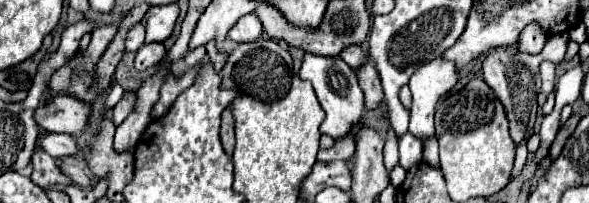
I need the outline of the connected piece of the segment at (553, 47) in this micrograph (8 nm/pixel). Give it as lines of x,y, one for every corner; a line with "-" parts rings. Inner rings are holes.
552,35
546,43
546,47
542,49
542,53
538,55
526,55
526,53
508,53
508,49
494,49
486,53
486,59
482,63
482,71
484,71
484,81
488,83
488,87
496,93
496,97
502,101
504,109
506,109
506,117
510,123
510,133
512,133
512,141
518,147
522,141
528,141
528,137
534,133
536,127
536,117
538,117
538,91
540,91
540,73
538,73
538,65
548,59
554,63
560,63
566,55
568,49
568,41
570,35

